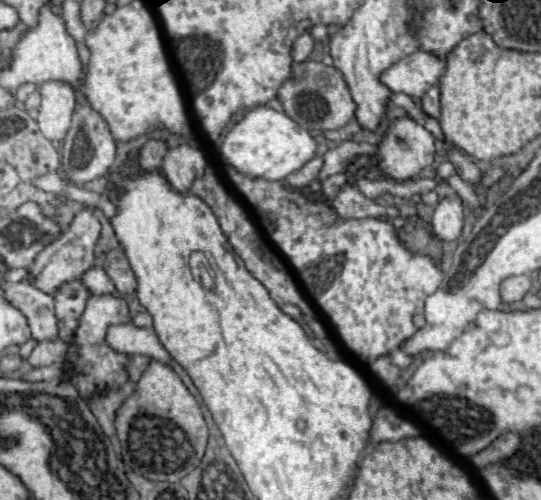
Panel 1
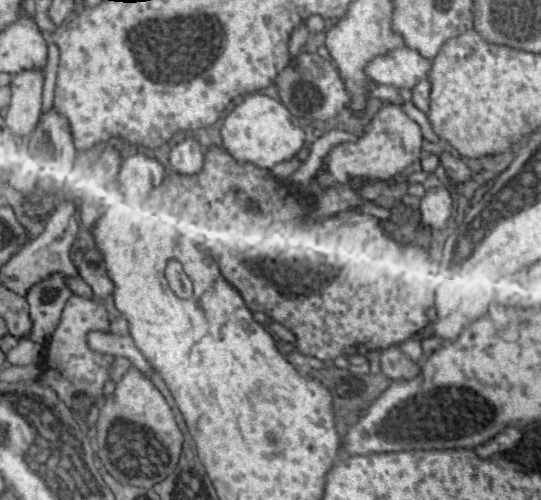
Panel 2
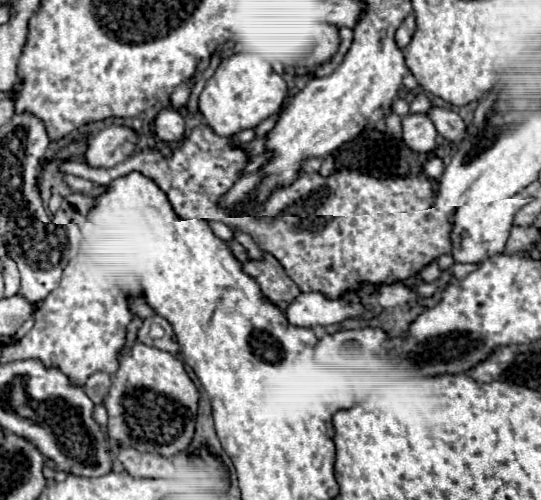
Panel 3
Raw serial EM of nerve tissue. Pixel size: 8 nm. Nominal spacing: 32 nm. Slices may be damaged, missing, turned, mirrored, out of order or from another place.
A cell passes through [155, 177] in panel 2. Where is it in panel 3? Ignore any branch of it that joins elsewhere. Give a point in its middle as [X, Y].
[115, 144]

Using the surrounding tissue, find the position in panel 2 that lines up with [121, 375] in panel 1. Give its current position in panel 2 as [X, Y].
[98, 377]

